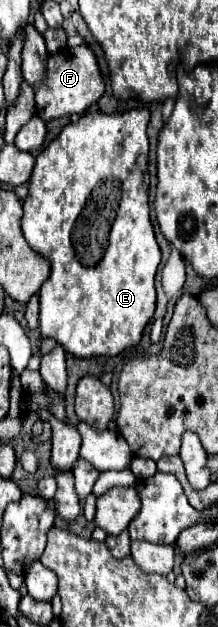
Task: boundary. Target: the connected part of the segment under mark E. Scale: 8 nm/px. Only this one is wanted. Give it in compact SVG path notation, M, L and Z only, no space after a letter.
M136 108L124 114L102 114L102 112L88 112L80 116L78 122L68 124L56 140L52 140L36 158L34 172L28 182L28 196L24 198L24 214L22 214L22 232L26 242L34 252L44 256L50 262L50 278L42 284L40 296L40 336L54 338L68 354L76 358L94 358L94 356L118 356L130 346L140 344L142 334L150 318L154 316L156 308L156 290L154 290L154 276L162 260L160 246L154 236L154 226L150 220L150 204L148 204L148 184L144 182L144 172L138 166L140 156L148 156L148 126L150 112L146 108Z

